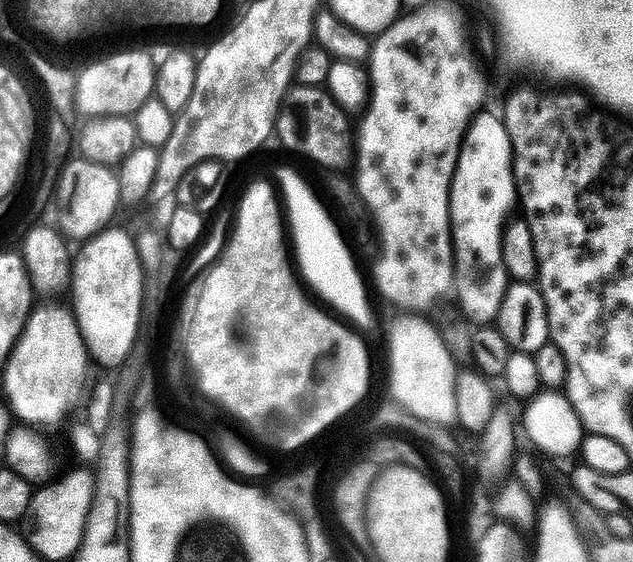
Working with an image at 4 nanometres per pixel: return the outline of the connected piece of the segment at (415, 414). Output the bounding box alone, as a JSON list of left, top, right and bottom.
[389,313,457,427]

